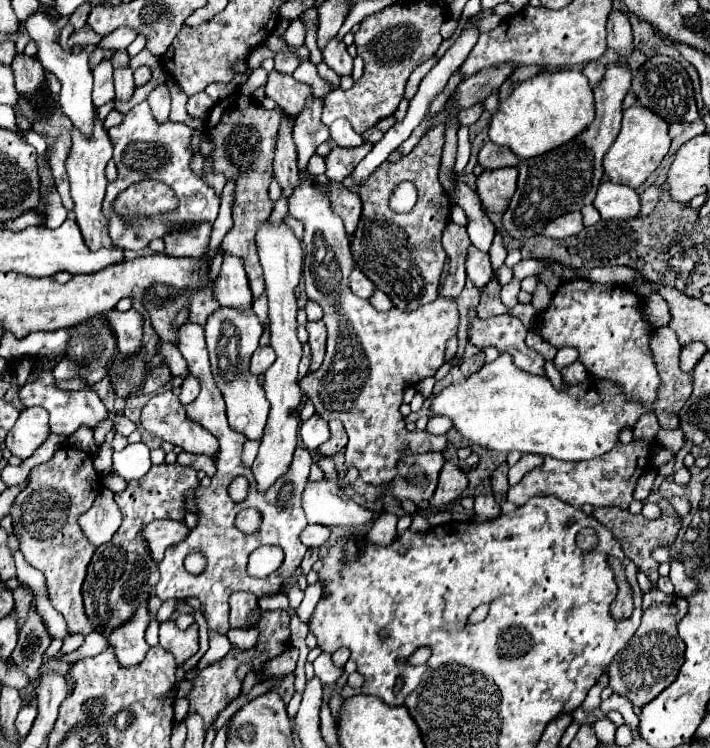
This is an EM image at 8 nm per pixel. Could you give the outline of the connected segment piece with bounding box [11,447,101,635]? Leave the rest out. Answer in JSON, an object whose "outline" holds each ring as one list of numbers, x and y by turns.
{"outline":[[61,447,61,449,55,451,55,455,47,463,41,463,41,465,31,469,29,483,15,497,15,503,13,503,13,509,11,509,13,521,21,521,21,529,15,527,17,533,21,531,21,543,23,543,21,553,25,555,29,565,43,571,43,575,47,579,49,601,65,617,69,633,89,635,93,631,93,625,89,623,89,619,85,617,85,611,83,611,81,583,85,579,87,565,89,565,91,555,93,555,95,549,93,549,93,545,89,545,89,541,85,541,85,535,81,533,81,527,79,527,77,519,85,513,85,509,89,509,89,505,93,503,93,499,97,497,99,491,101,491,101,481,99,481,99,473,93,467,93,457,89,453,73,449,73,447]]}

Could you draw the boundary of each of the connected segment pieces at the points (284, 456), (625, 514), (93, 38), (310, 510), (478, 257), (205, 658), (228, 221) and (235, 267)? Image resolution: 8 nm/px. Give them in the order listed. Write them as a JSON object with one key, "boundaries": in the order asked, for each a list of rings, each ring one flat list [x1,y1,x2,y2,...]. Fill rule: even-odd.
{"boundaries":[[[267,223,261,225,257,233,257,247,259,247,259,259,261,267,265,271,265,289,269,297,269,317,271,317,271,347,277,353,277,361,263,373,265,375,265,397,271,403,271,413,269,421,265,425,265,433,261,439,259,453,253,463,253,473,257,479,257,485,261,491,271,487,275,479,279,479,293,457,297,444,297,434,299,423,299,405,301,405,301,387,297,379,297,367,301,359,301,343,295,335,297,329,297,299,295,299,295,287,299,285,301,279,301,265,303,265,303,249,299,239,289,231,289,227,271,227]],[[597,507,593,511,593,517,609,527,609,531,617,537,617,541,621,543,621,549,625,549,625,555,631,557,631,561,643,571,643,573,657,573,657,567,659,563,651,559,651,549,655,547,661,547,661,545,671,545,675,541,675,535,679,531,679,519,677,517,659,517,655,521,649,521,645,519,643,515,631,515,627,509,617,509,617,507]],[[85,25,81,31,77,31,73,37,69,37,69,43,67,43,67,47,71,45,71,43,75,43,75,45,83,45,83,47,87,47,87,45,99,45,99,41,101,41,101,35,97,35,89,25]],[[333,481,307,483,303,491,303,511,309,523,321,523,327,527,343,525,349,529,367,527,379,517,377,513,357,505]],[[471,247,469,249,469,257,467,257,467,277,473,281,475,287,485,287,489,281,487,281,487,273,491,273,493,277,493,269,491,269,491,263,489,263,489,255]],[[209,633,209,649,202,656,197,665,185,674,184,678,188,680,194,679,196,673,200,672,203,668,225,657,231,647,231,643,228,641,226,635]],[[229,181,225,185,225,189,223,189,223,195,221,195,221,209,219,209,219,215,217,215,217,219,213,223,209,253,205,255,205,259,211,259,213,257,215,249,221,245,221,239,225,237,225,233,233,225,233,219,231,219,231,203,233,203,233,183]],[[225,255,221,273,215,281,215,299,223,307,233,307,233,309,251,309,253,303,253,293,249,289,247,273,243,267,243,261,233,255]]]}

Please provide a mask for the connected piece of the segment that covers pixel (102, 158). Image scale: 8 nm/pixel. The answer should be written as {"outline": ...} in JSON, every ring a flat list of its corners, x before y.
{"outline":[[99,117,93,123,93,137,81,137,81,133,77,133,77,129,73,129,71,149,69,149,69,157,65,159,65,165,67,165,69,185,71,185,71,199,75,203,73,211,77,215,77,225,83,233,87,247,93,251,99,247,113,245,109,239,109,233,107,233,107,219,101,213,101,201,105,197,105,187,107,187,105,165,111,159,111,155,113,155,111,139,109,139,107,129,103,127,103,121]]}

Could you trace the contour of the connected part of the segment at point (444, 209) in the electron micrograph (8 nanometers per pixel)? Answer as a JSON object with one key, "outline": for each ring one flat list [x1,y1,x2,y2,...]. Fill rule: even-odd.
{"outline":[[445,124,433,127,421,141,413,147,409,155,405,155,399,163,381,163,361,185,357,195,363,201,361,225,357,225,351,249,353,261,357,267,373,281,377,289,381,289,397,309,413,311,425,303,437,299,439,291,439,277,447,253,441,245,443,229,449,221,451,203,445,195,437,171,441,163,445,143],[399,181,413,181,418,191,418,200,409,213,393,213,387,205,391,189]]}

